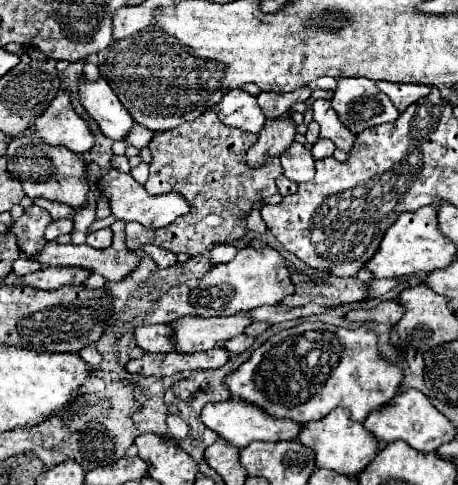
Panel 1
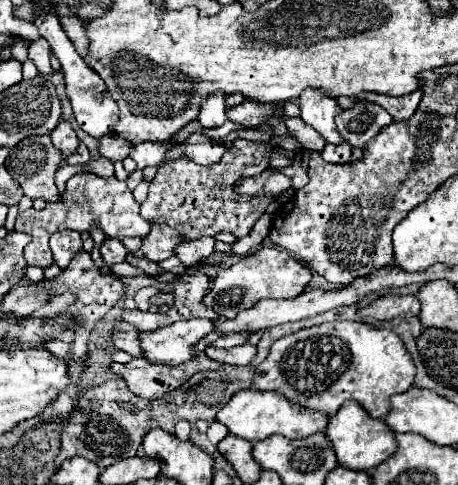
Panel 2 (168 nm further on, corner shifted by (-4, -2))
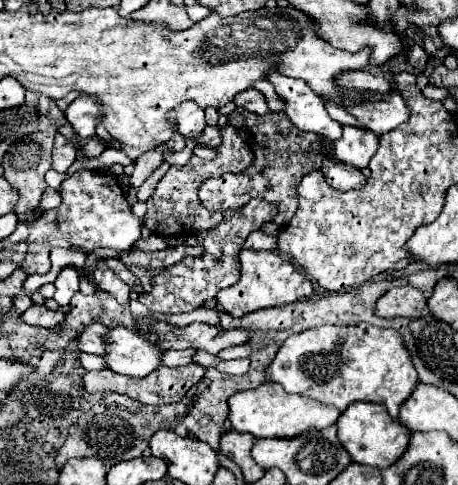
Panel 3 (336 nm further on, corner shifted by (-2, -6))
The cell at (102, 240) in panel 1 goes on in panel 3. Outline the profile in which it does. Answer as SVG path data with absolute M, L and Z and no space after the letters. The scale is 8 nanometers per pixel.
M101 258L101 262L97 264L97 270L95 270L95 284L97 284L97 288L111 292L121 304L129 304L131 288L107 266L105 258Z

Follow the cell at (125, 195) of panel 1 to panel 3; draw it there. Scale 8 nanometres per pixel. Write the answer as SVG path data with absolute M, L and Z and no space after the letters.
M79 170L63 180L59 192L63 196L59 208L45 210L35 222L19 222L15 232L3 240L5 244L27 242L29 250L23 262L27 274L47 274L51 270L51 262L47 258L55 246L87 252L93 252L99 246L129 250L141 238L141 218L131 212L127 198L111 172Z

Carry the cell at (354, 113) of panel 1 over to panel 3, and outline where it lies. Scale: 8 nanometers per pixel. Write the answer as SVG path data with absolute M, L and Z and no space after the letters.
M345 126L343 136L329 146L333 156L341 162L353 164L357 168L365 168L373 154L379 148L379 136L375 132L369 132L367 128L355 128Z

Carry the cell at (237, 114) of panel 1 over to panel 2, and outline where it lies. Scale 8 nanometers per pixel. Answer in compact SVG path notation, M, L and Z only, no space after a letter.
M215 92L215 94L207 96L201 102L197 122L203 128L219 128L225 120L227 120L227 116L225 116L225 96L223 96L223 92Z

